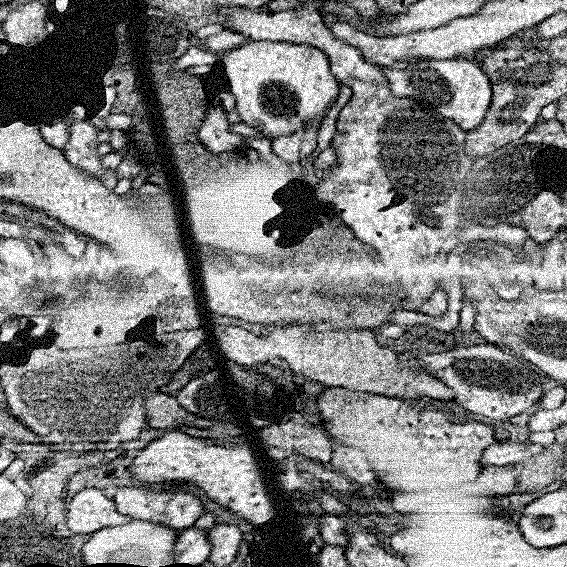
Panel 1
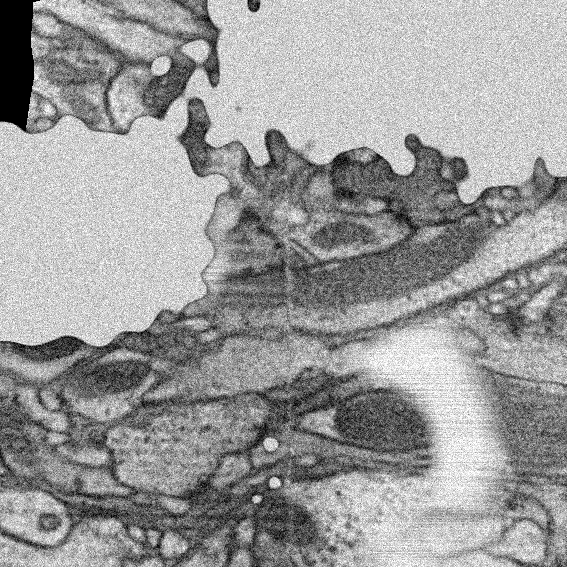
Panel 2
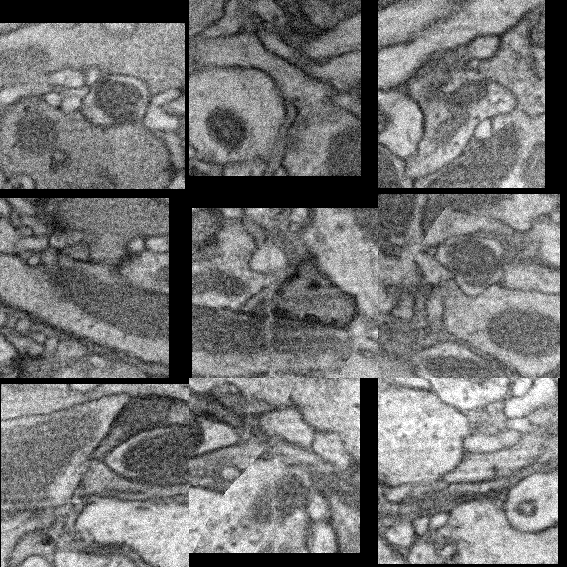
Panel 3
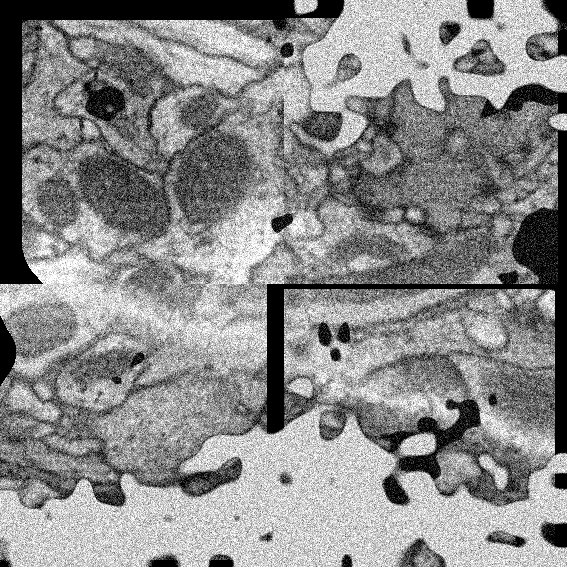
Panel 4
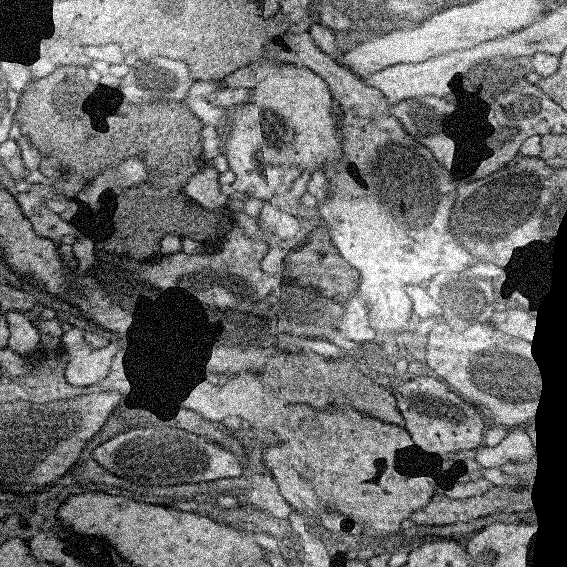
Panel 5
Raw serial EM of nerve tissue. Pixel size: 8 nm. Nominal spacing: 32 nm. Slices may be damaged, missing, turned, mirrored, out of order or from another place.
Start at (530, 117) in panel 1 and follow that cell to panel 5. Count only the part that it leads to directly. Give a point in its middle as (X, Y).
(507, 109)

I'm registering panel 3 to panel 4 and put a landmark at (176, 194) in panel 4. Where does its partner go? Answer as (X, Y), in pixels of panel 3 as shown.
(415, 204)

